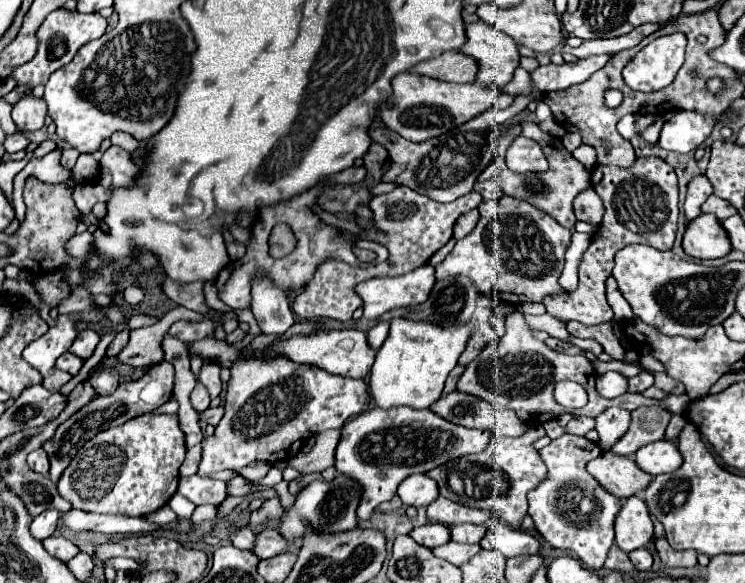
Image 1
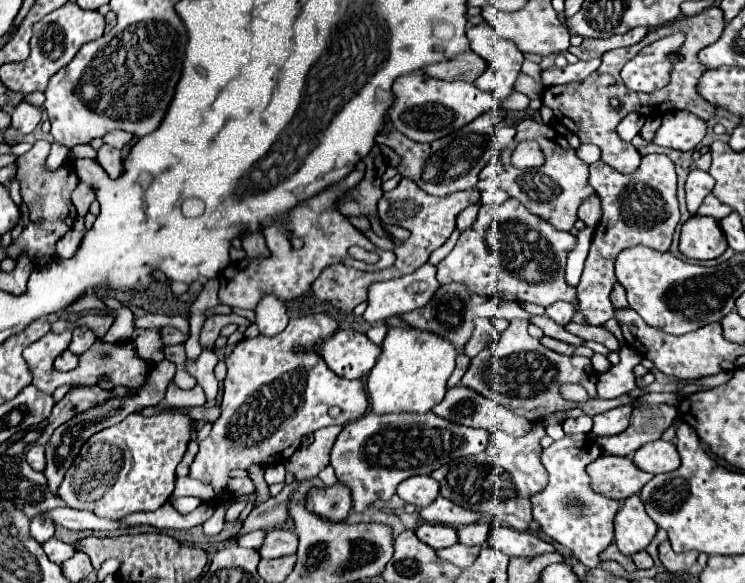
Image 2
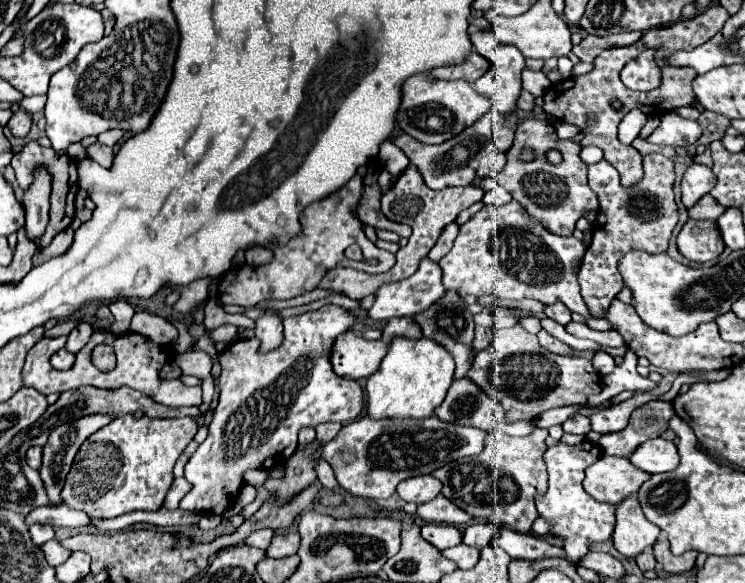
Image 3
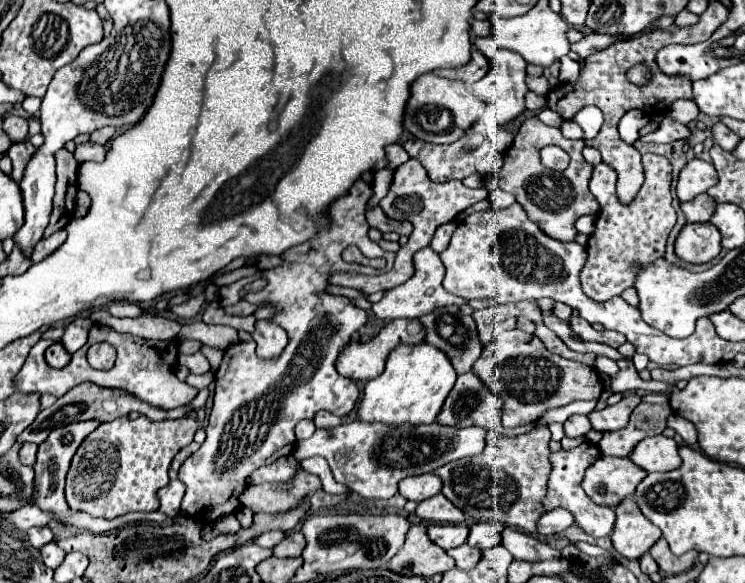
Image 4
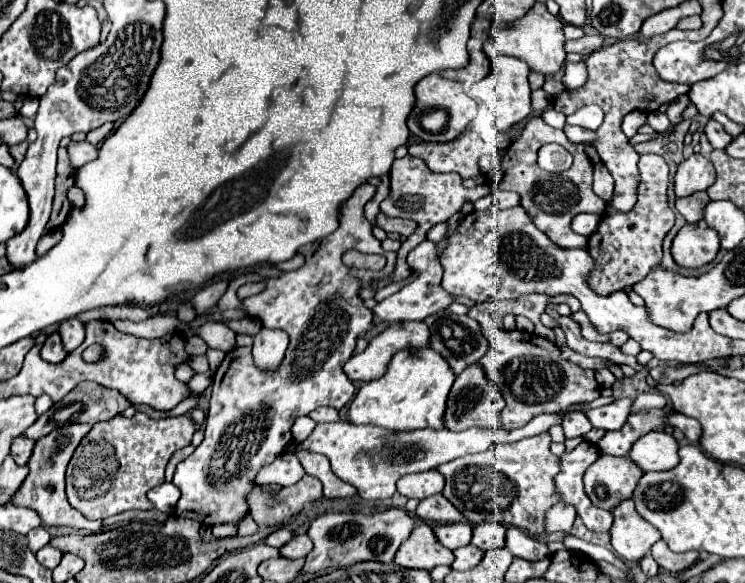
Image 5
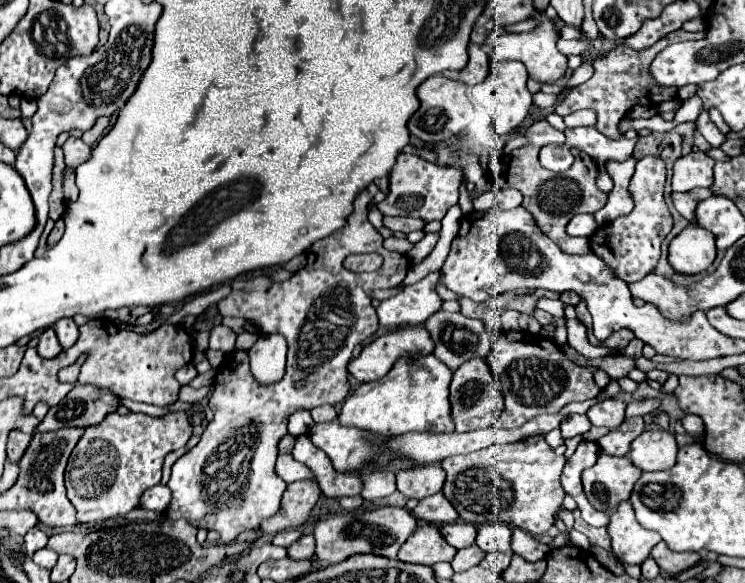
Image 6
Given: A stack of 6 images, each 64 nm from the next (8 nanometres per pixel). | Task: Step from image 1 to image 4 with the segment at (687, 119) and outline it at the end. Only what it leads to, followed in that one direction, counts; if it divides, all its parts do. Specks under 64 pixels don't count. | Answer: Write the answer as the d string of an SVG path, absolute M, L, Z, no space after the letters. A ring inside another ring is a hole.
M664 118L664 122L660 124L658 130L654 130L652 134L646 134L639 137L641 142L674 142L680 138L688 138L688 128L684 124L678 124L670 118Z

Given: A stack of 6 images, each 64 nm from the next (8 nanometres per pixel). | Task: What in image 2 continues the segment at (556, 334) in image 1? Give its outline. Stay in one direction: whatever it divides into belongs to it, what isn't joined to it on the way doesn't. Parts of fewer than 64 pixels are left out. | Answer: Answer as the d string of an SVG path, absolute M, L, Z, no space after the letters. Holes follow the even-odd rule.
M534 316L534 318L532 318L532 322L534 322L536 326L540 326L540 328L542 328L548 336L552 336L552 338L564 340L564 342L568 342L568 344L572 344L572 346L582 346L582 344L584 344L584 340L580 340L580 338L576 338L576 336L568 334L562 326L554 324L550 318L544 318L544 316Z

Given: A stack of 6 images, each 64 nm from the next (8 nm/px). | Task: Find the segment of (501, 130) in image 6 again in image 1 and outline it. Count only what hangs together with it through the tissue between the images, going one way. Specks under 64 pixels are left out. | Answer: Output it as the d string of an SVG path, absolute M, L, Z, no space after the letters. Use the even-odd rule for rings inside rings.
M484 20L468 24L466 38L468 40L460 52L478 60L480 72L476 82L504 92L504 86L512 80L514 70L520 66L516 42Z

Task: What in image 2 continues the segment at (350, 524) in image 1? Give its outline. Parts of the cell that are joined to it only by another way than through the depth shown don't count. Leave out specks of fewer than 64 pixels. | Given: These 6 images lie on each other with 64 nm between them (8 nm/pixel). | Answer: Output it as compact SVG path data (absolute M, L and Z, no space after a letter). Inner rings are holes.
M340 482L324 490L312 490L306 498L306 506L318 516L342 522L348 516L348 510L352 508L350 490Z

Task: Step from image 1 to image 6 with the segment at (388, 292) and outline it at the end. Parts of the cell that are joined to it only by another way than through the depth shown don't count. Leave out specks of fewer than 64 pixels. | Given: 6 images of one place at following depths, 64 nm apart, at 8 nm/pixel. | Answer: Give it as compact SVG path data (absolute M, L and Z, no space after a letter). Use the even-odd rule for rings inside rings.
M428 232L418 244L414 244L414 248L408 252L408 258L412 260L412 264L418 264L424 256L428 256L428 254L432 252L432 248L434 248L436 242L438 242L438 236L440 236L440 234ZM434 272L420 282L406 286L396 296L382 300L382 304L376 308L380 324L392 330L424 324L434 312L440 310L442 304L442 298L434 292L438 278L440 272Z

